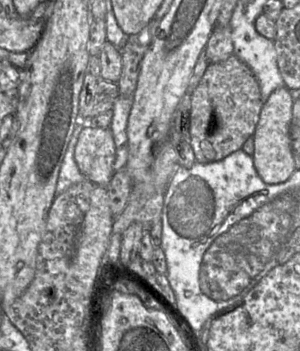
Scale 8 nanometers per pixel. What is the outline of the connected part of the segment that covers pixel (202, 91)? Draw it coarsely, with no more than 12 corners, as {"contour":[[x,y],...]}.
{"contour":[[237,56],[209,63],[191,96],[196,161],[253,136],[263,100]]}

